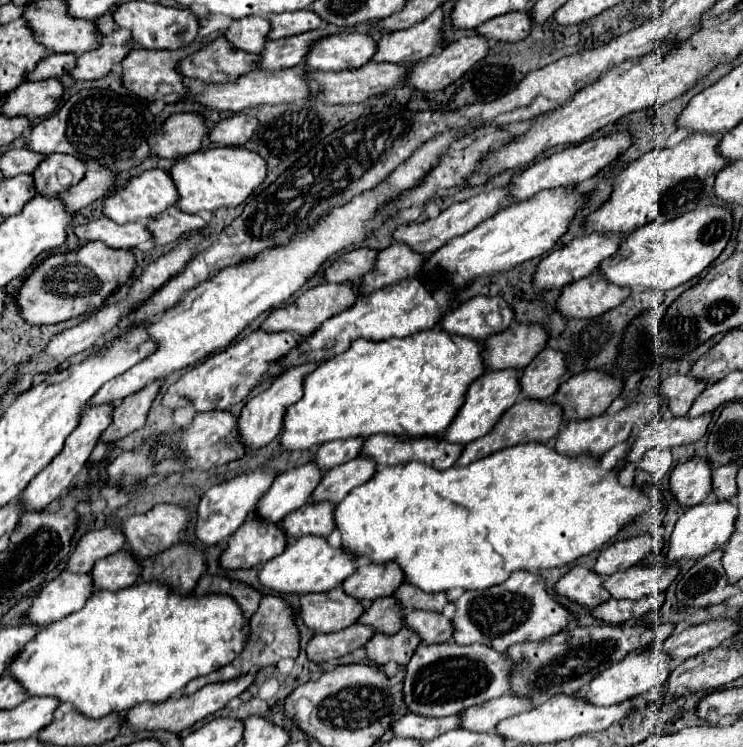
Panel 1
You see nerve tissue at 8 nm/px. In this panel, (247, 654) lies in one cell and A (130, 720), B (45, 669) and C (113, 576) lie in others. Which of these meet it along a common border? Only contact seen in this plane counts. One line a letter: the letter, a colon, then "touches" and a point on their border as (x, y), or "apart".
A: touches (216, 682)
B: touches (223, 665)
C: apart

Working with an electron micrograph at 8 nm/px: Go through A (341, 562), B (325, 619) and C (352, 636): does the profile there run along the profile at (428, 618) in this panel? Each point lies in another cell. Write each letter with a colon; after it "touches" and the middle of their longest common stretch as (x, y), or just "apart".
A: apart
B: apart
C: apart

